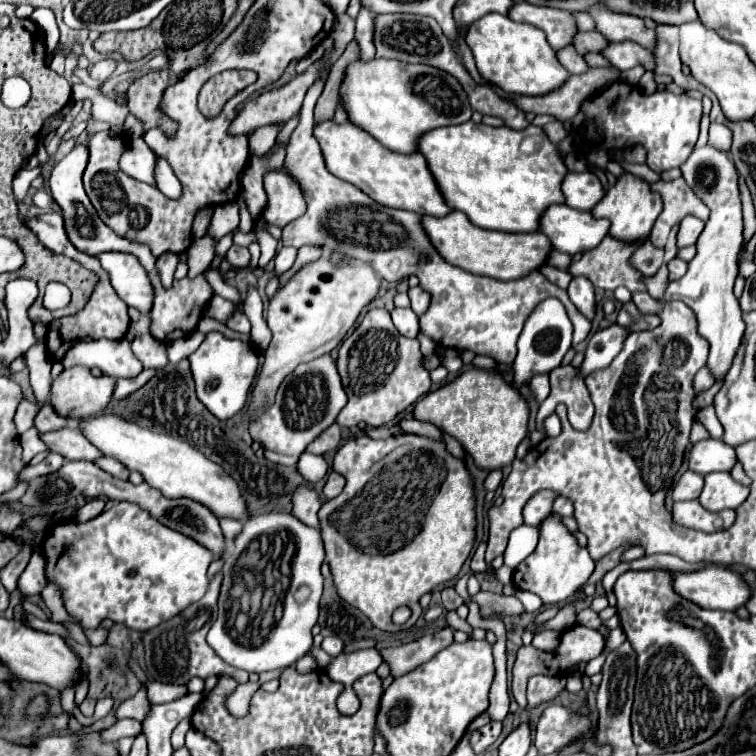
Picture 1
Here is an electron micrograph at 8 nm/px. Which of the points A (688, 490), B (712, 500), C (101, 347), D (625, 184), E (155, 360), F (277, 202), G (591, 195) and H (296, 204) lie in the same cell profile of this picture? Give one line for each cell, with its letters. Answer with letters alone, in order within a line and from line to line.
A
B
C
D
E
F H
G

